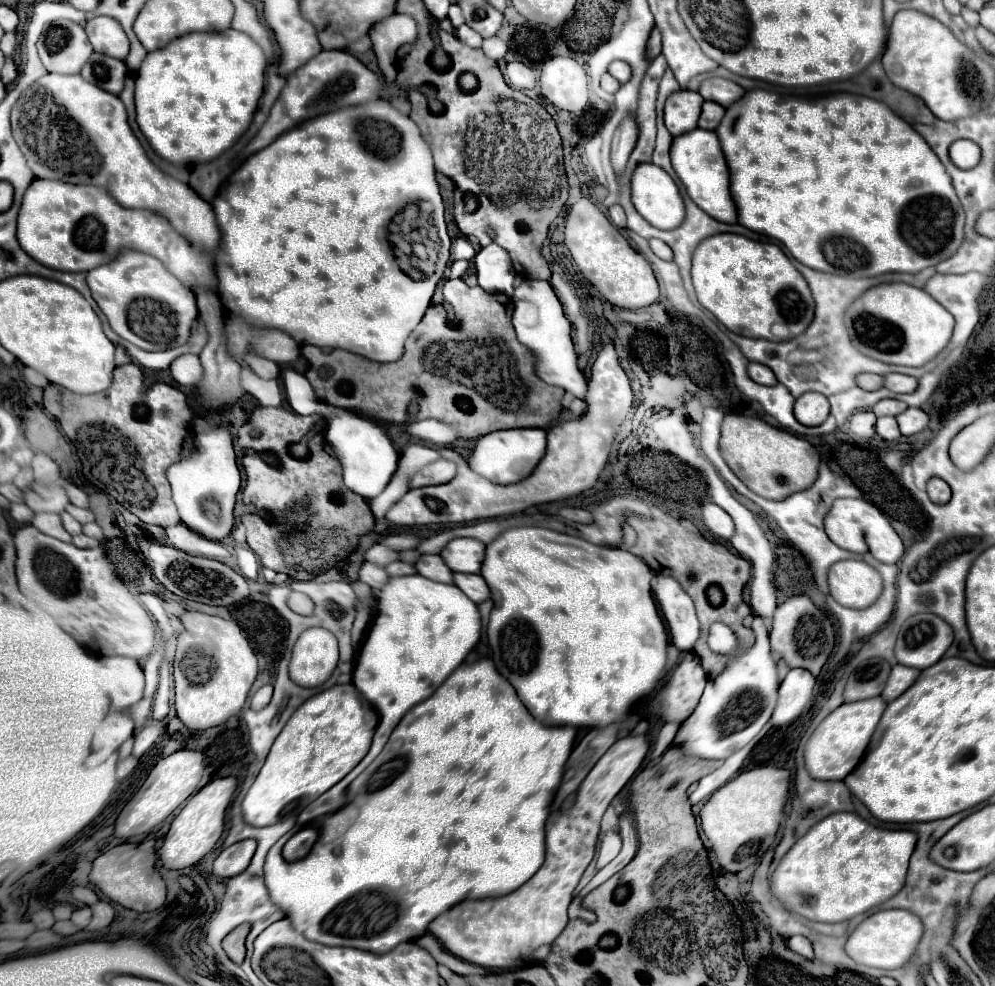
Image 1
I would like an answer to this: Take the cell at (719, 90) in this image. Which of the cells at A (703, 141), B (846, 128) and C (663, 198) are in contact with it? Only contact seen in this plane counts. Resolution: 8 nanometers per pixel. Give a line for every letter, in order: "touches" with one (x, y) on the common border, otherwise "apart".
A: apart
B: touches (736, 100)
C: apart

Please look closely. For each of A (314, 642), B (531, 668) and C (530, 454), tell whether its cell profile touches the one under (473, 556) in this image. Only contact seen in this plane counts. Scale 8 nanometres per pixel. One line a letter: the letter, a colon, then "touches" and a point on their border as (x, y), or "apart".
A: apart
B: touches (485, 553)
C: apart

